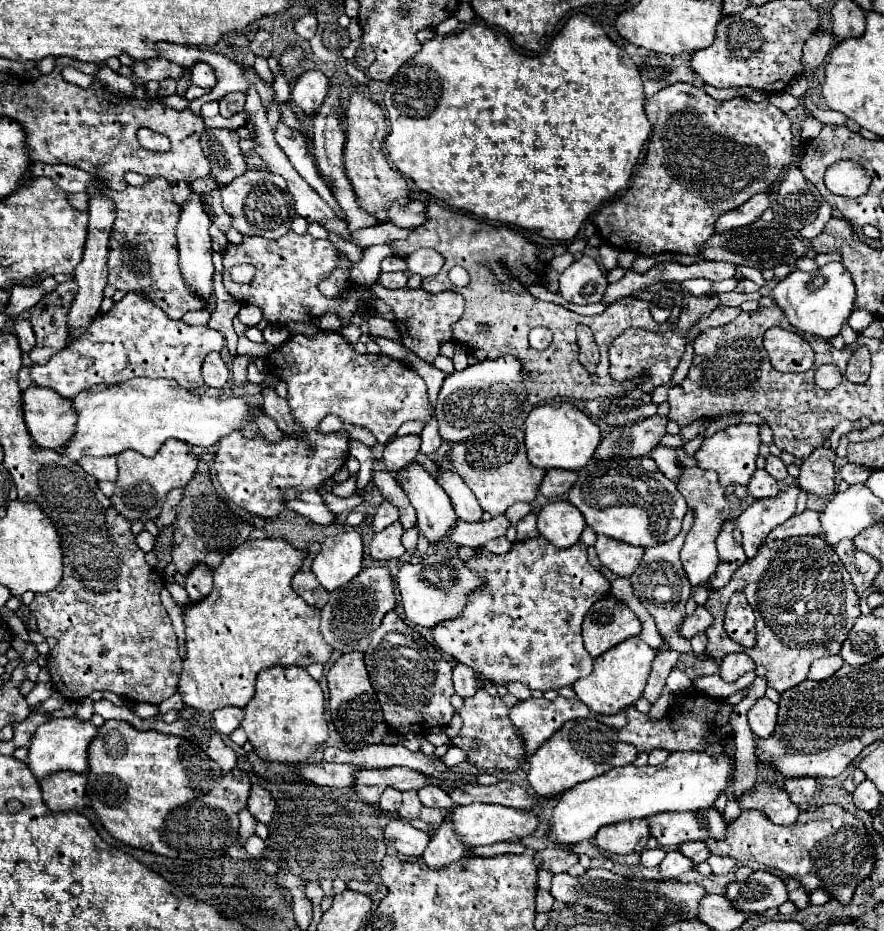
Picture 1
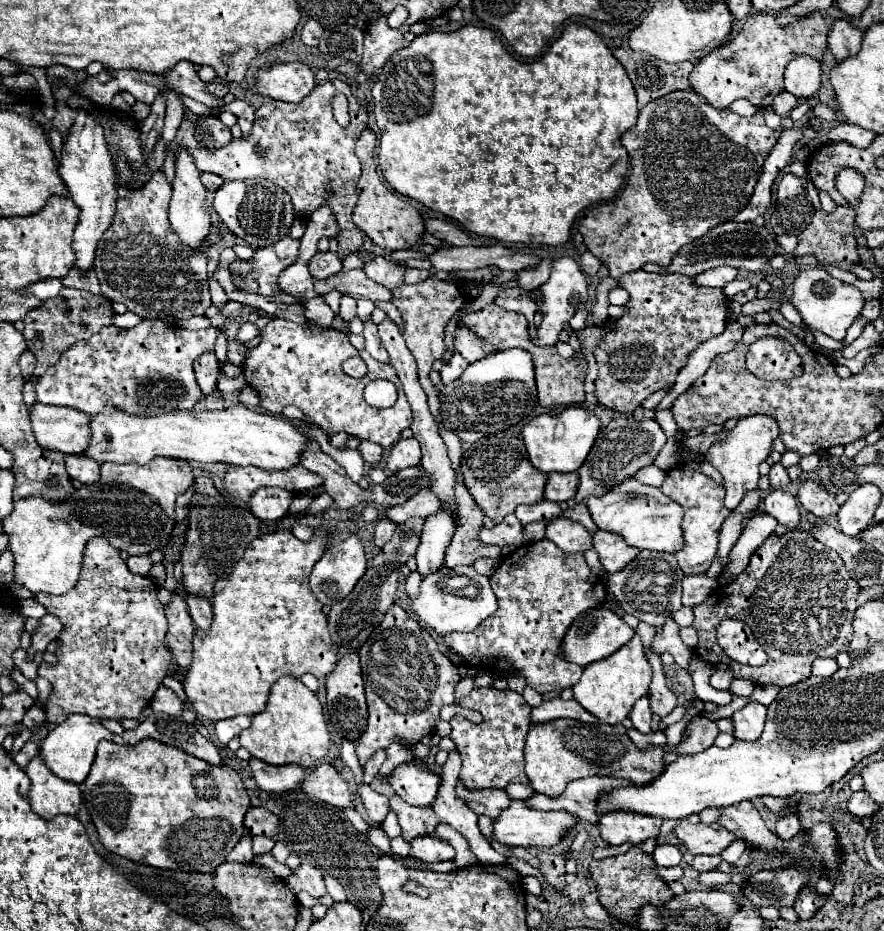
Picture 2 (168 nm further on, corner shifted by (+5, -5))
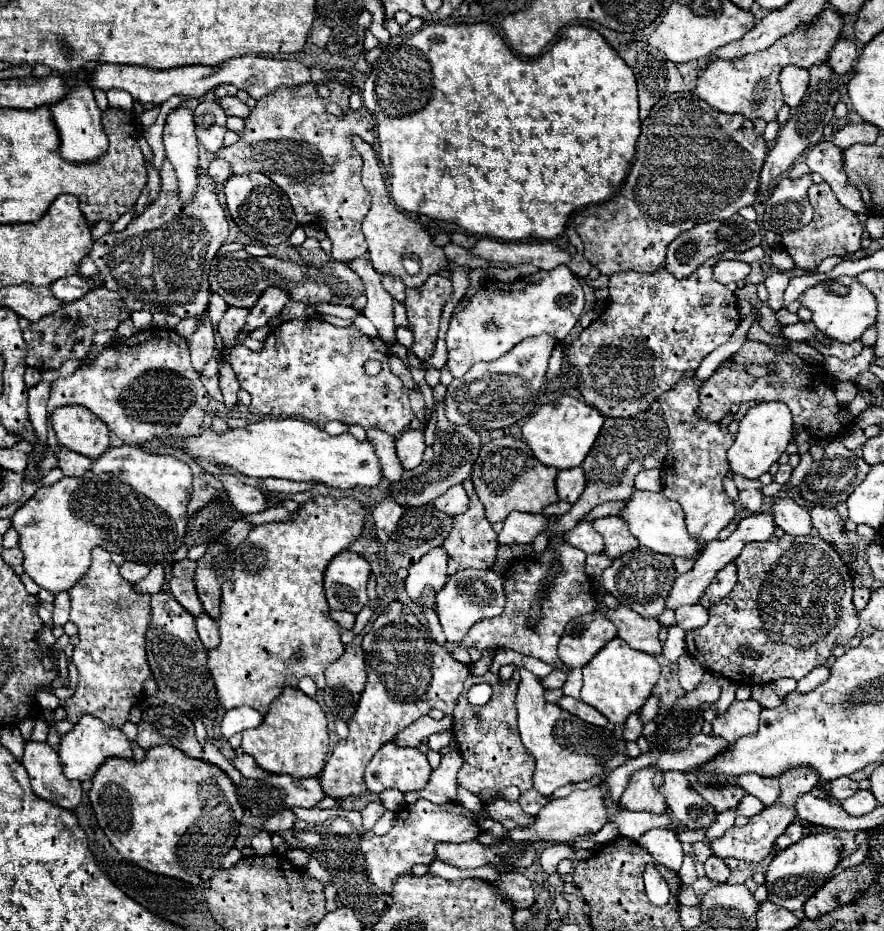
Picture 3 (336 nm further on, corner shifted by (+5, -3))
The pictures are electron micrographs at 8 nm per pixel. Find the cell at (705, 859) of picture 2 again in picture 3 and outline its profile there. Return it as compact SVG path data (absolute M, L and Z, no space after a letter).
M710 857L704 863L704 871L706 871L706 877L708 879L718 881L718 883L726 883L728 877L730 877L730 869L726 867L724 859L720 859L720 857Z

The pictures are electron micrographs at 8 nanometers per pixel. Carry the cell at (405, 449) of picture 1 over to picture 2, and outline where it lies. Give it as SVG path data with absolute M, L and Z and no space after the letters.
M412 437L412 439L400 439L392 445L388 459L386 459L386 467L392 473L398 473L406 467L414 467L420 465L420 443Z

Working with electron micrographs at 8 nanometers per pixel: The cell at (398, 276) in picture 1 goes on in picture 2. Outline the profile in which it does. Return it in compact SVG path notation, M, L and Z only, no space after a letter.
M362 269L336 273L324 281L316 281L314 287L320 295L338 289L340 293L346 293L354 299L370 299L370 301L390 301L392 299L392 293L384 285L378 285L376 281L368 279Z

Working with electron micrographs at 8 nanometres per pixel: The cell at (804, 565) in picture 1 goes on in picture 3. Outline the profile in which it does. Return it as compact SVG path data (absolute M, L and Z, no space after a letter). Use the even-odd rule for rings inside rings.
M782 535L764 543L748 543L734 563L738 569L738 581L730 595L708 609L710 619L704 627L686 633L686 651L698 659L706 671L720 673L738 685L764 685L782 677L802 679L812 669L824 665L836 645L848 645L856 635L858 617L852 605L852 579L840 555L832 545L820 541L820 537ZM742 649L758 653L758 659L744 655Z

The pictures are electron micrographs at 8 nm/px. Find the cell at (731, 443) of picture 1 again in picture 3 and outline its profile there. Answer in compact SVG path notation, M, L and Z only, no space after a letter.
M764 401L760 405L754 405L752 409L748 409L748 413L740 421L736 441L728 451L730 471L738 473L746 479L758 479L786 451L788 443L792 441L792 427L794 425L792 425L790 409L780 401Z

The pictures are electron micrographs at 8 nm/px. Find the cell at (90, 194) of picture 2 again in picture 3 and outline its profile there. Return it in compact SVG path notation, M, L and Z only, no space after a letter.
M80 81L70 87L64 99L50 105L54 121L60 131L60 153L66 161L96 161L108 149L108 137L102 131L100 107L94 101L92 89L88 83Z

